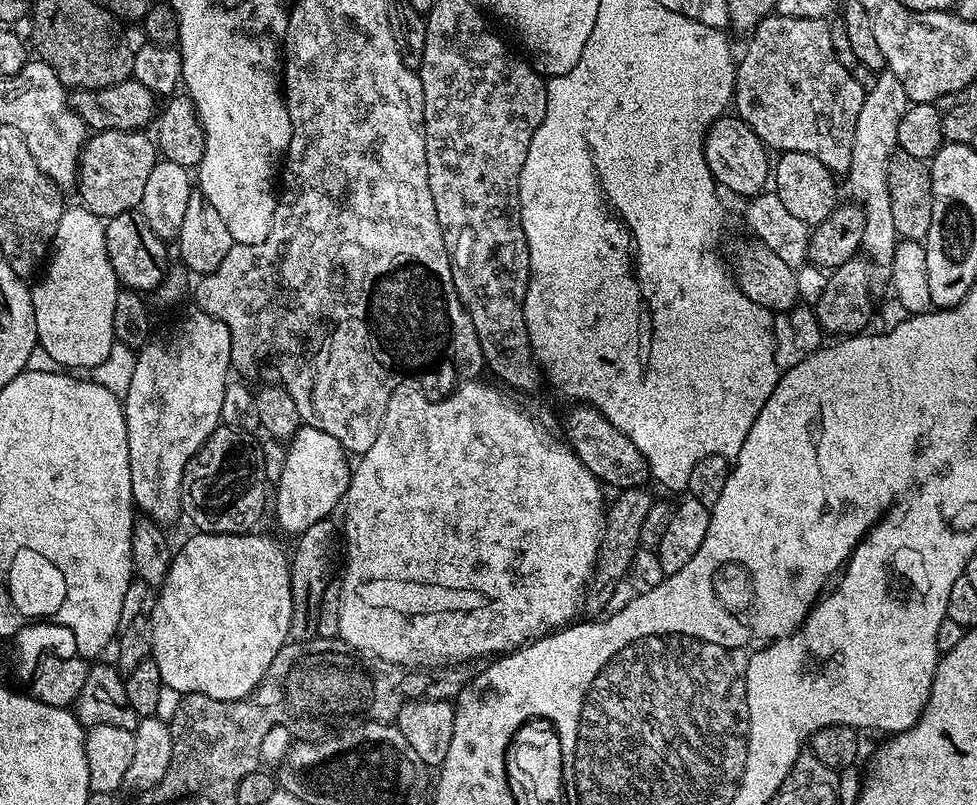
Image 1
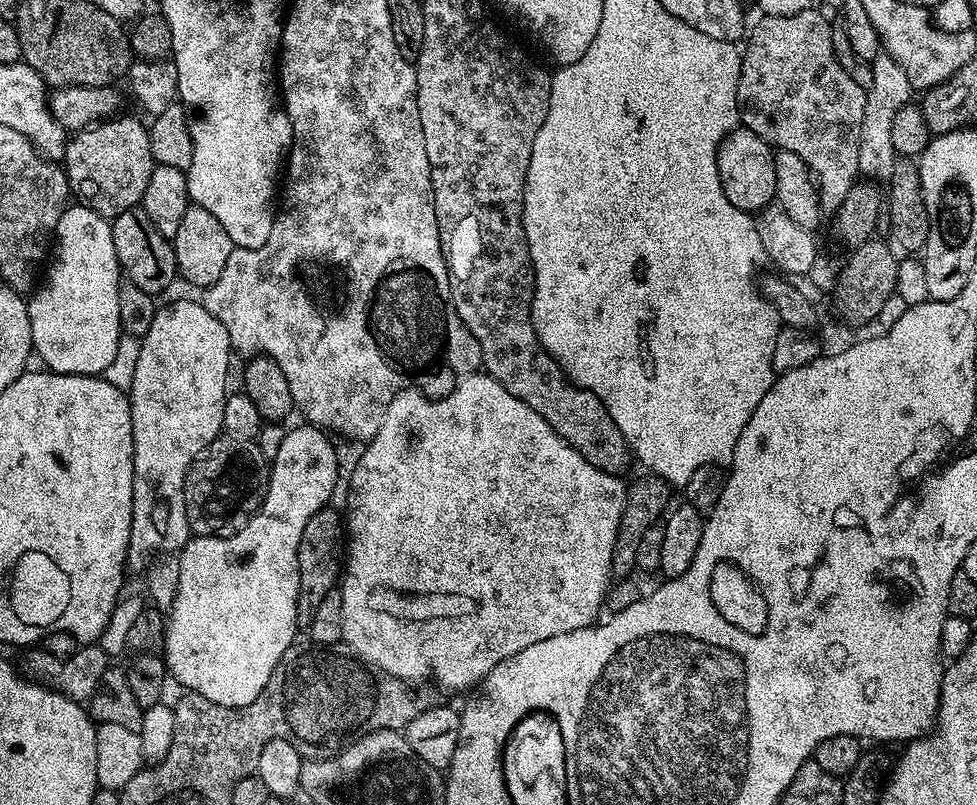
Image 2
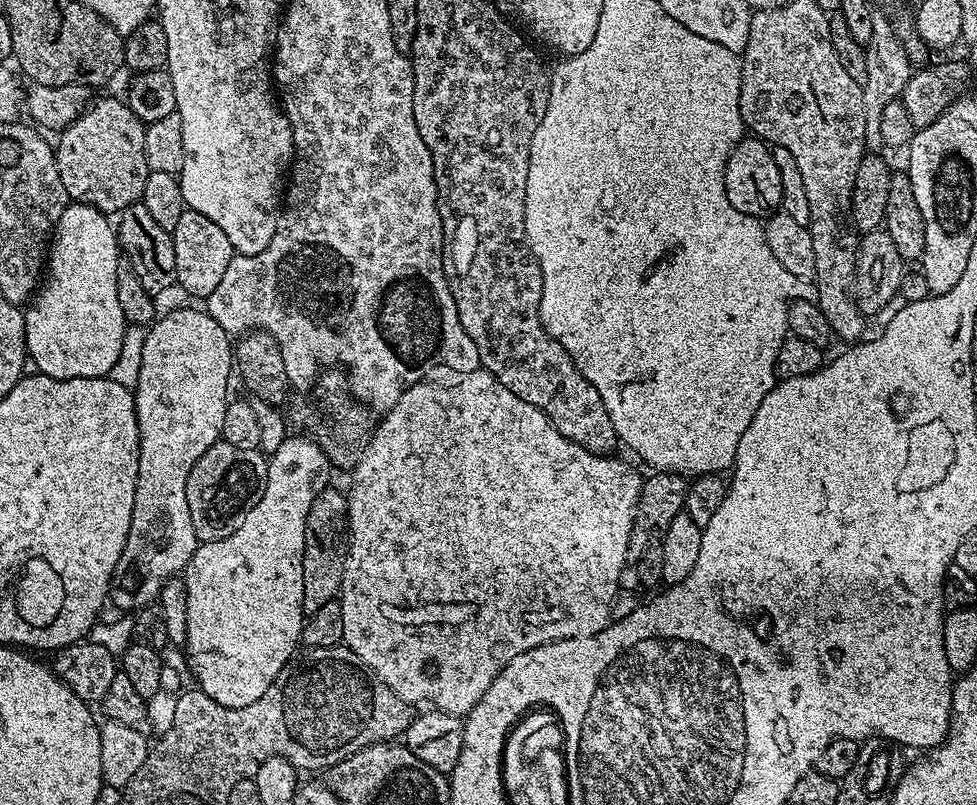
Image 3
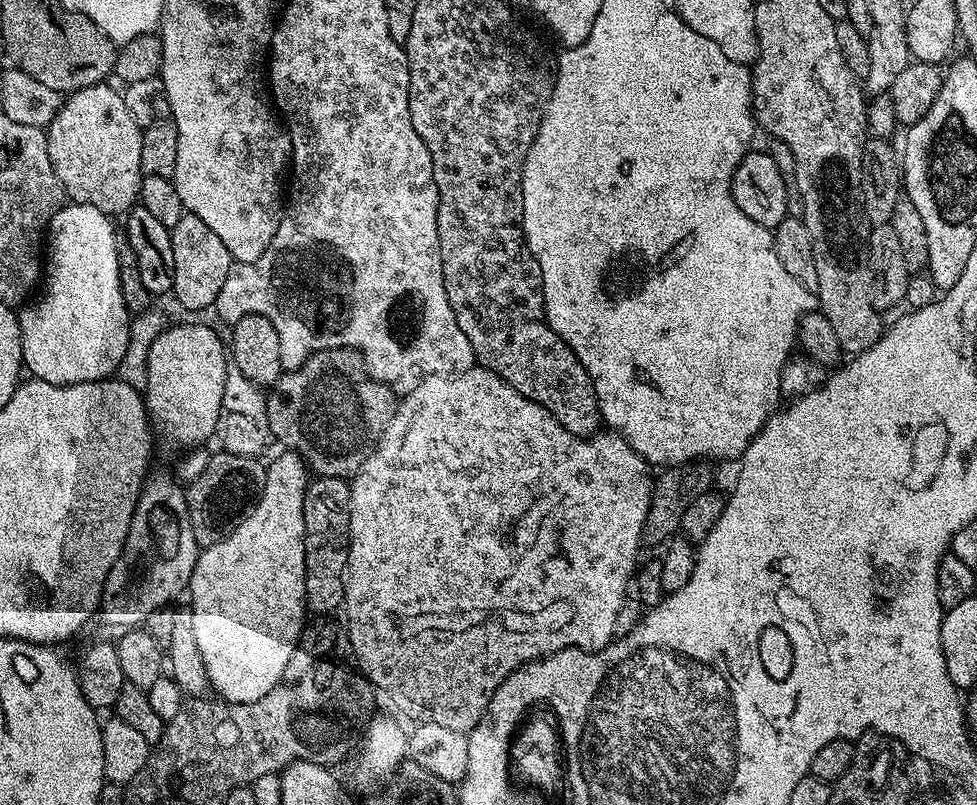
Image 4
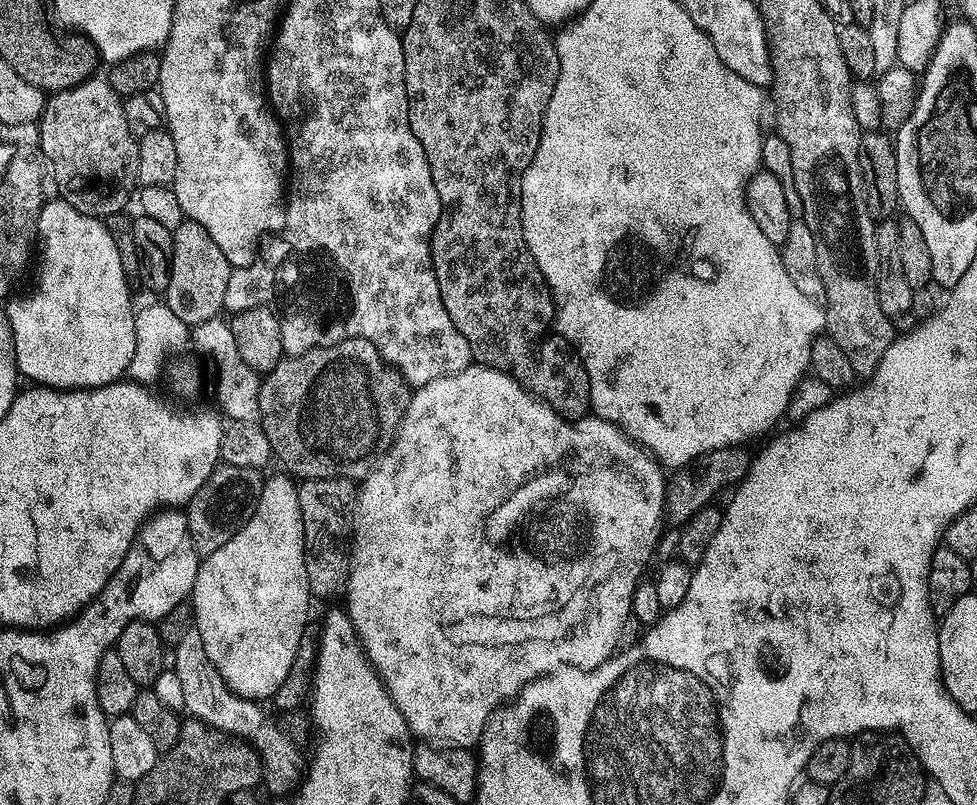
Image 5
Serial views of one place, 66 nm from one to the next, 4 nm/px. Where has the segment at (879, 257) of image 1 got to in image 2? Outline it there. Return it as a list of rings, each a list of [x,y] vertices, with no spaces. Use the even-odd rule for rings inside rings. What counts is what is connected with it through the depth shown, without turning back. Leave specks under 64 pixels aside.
[[[881,54],[870,62],[872,65],[872,81],[866,89],[866,110],[862,114],[862,138],[858,142],[858,166],[860,176],[873,182],[887,182],[897,162],[894,141],[890,129],[894,122],[894,114],[902,110],[904,105],[913,99],[914,89],[910,78],[894,58]]]

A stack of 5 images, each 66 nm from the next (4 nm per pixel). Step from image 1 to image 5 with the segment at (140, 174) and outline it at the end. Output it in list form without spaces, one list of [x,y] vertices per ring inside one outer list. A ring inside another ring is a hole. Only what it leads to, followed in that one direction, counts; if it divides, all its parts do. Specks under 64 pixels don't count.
[[[93,78],[73,88],[51,93],[47,97],[44,113],[38,121],[42,154],[56,179],[59,199],[74,210],[87,216],[107,218],[127,209],[128,199],[133,199],[138,181],[138,136],[130,130],[124,113],[124,100],[111,88],[107,79]]]

